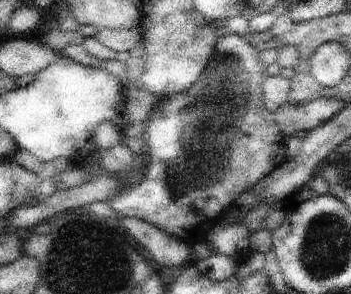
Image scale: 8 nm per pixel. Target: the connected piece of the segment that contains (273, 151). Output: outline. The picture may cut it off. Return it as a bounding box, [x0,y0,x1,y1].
[107,31,287,249]

